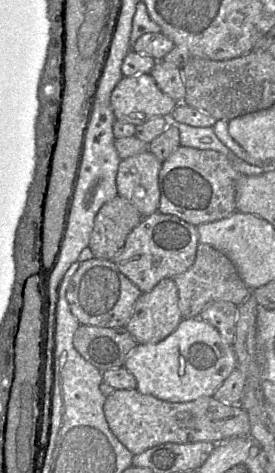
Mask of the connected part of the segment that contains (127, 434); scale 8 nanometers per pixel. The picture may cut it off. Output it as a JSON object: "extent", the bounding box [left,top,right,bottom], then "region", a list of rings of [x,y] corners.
{"extent":[104,389,250,455],"region":[[[137,389],[115,390],[106,397],[104,413],[113,434],[133,455],[165,443],[187,444],[200,441],[219,443],[237,436],[250,436],[247,412],[240,405],[221,402],[214,396],[188,402],[168,402],[142,394]]]}

